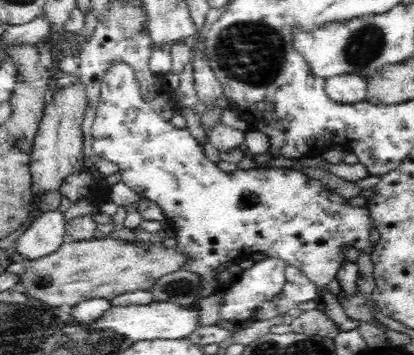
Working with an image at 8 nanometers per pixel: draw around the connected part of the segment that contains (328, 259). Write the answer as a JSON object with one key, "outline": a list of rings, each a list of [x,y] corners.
{"outline":[[[119,59],[104,73],[92,137],[92,147],[97,155],[118,165],[121,182],[145,199],[156,203],[163,211],[169,227],[177,236],[176,248],[186,255],[186,263],[182,268],[196,273],[202,280],[198,297],[190,306],[195,311],[201,309],[202,299],[216,293],[220,287],[216,267],[226,261],[234,261],[240,253],[250,255],[264,251],[267,256],[300,268],[318,287],[327,288],[346,260],[346,247],[354,247],[364,253],[370,253],[374,249],[375,245],[370,242],[370,225],[375,225],[375,221],[363,202],[354,205],[350,199],[333,193],[320,179],[313,179],[304,171],[294,168],[267,166],[223,172],[216,162],[204,156],[203,146],[187,127],[176,128],[170,120],[166,121],[153,111],[140,93],[135,71]]]}

